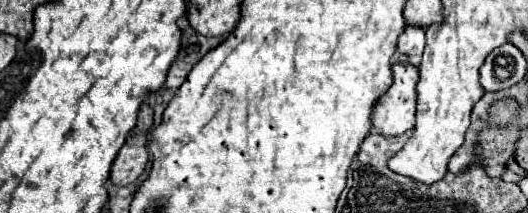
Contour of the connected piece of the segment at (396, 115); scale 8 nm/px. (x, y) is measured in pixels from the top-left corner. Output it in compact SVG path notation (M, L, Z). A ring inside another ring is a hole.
M411 63L393 65L393 83L383 93L383 97L377 99L377 103L373 107L373 113L371 113L373 127L379 129L381 135L385 135L385 137L403 135L407 129L415 127L415 99L417 99L415 85L417 85L417 79L419 79L419 69L413 67Z

